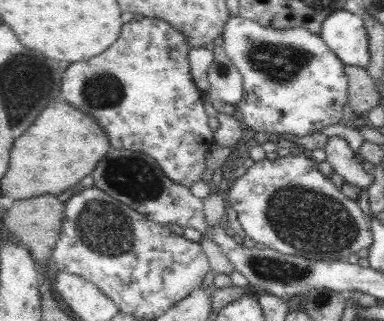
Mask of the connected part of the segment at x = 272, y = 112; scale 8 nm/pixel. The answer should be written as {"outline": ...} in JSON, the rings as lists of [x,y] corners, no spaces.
{"outline":[[[243,16],[230,17],[226,24],[221,51],[237,66],[241,74],[243,95],[236,103],[242,125],[253,131],[277,135],[279,144],[289,139],[319,132],[322,127],[338,123],[341,109],[347,101],[347,80],[344,64],[325,45],[318,34],[311,34],[301,27],[275,29],[264,27]]]}

